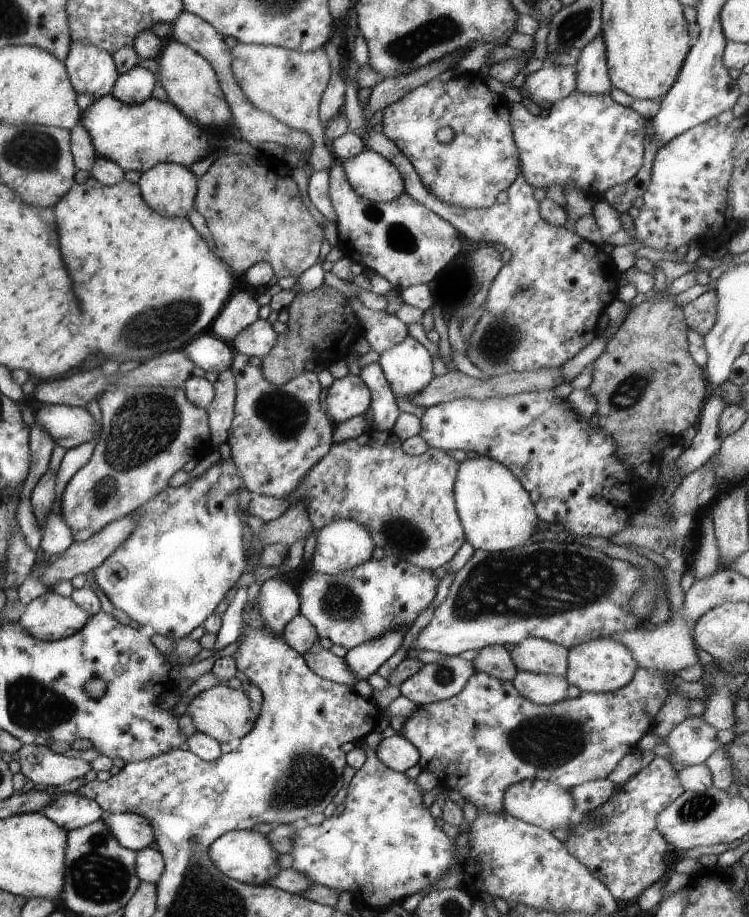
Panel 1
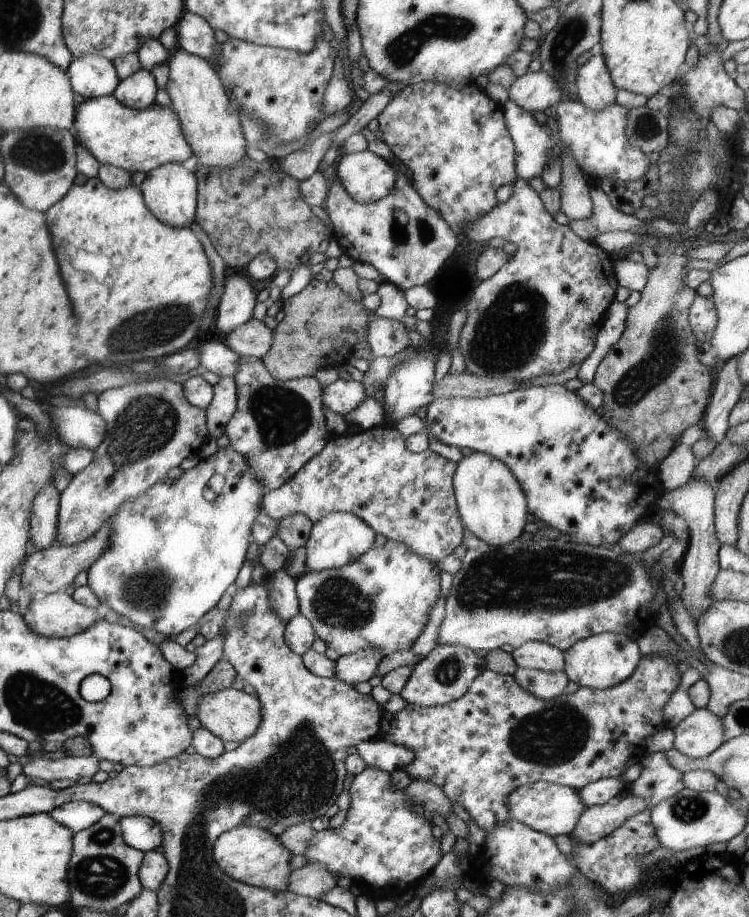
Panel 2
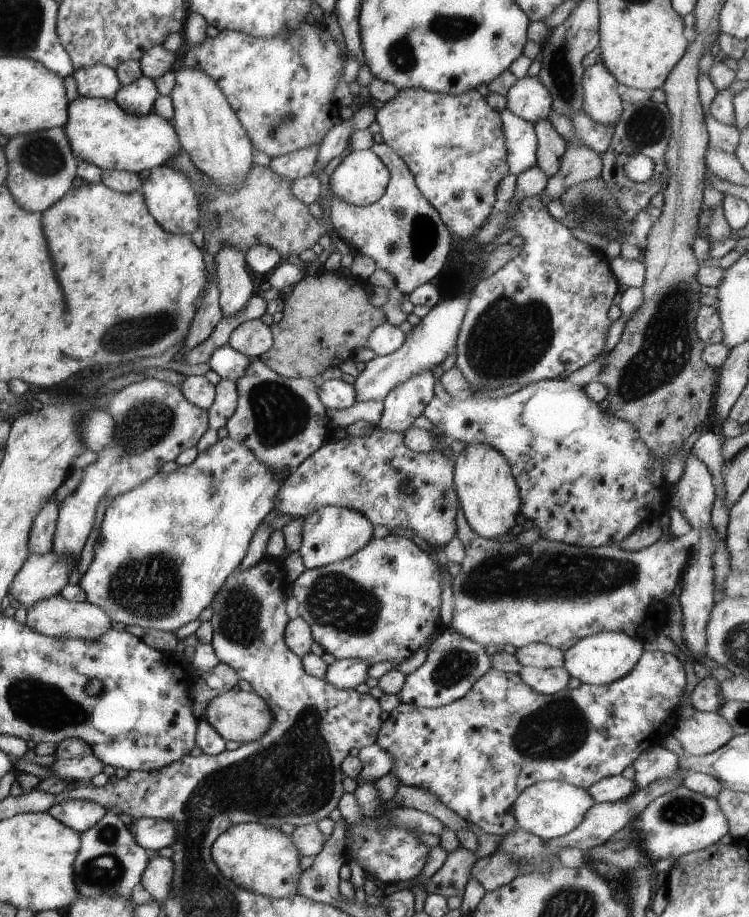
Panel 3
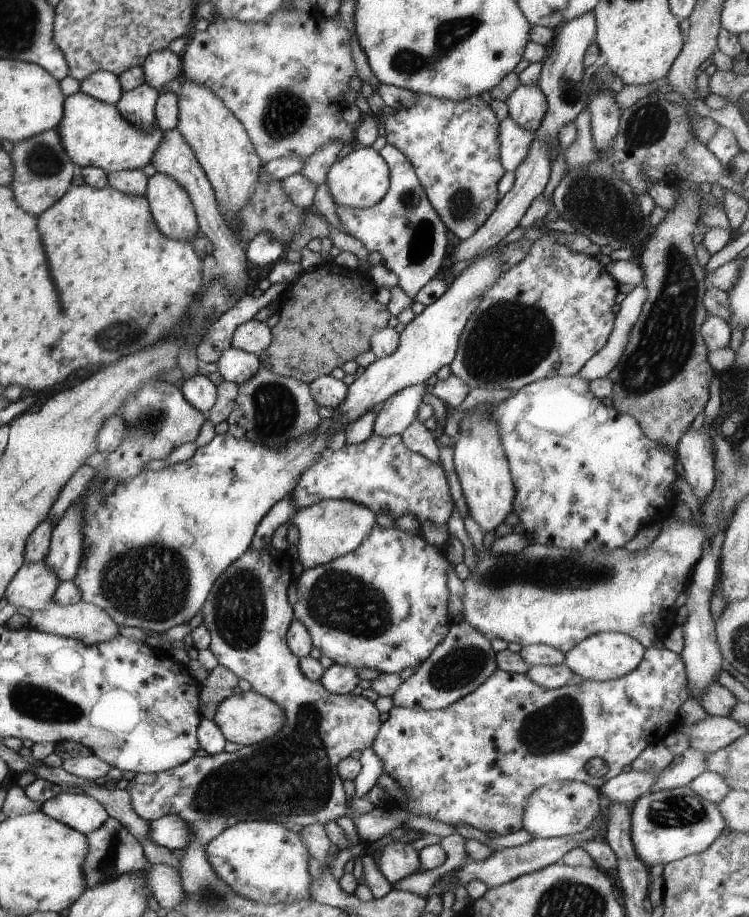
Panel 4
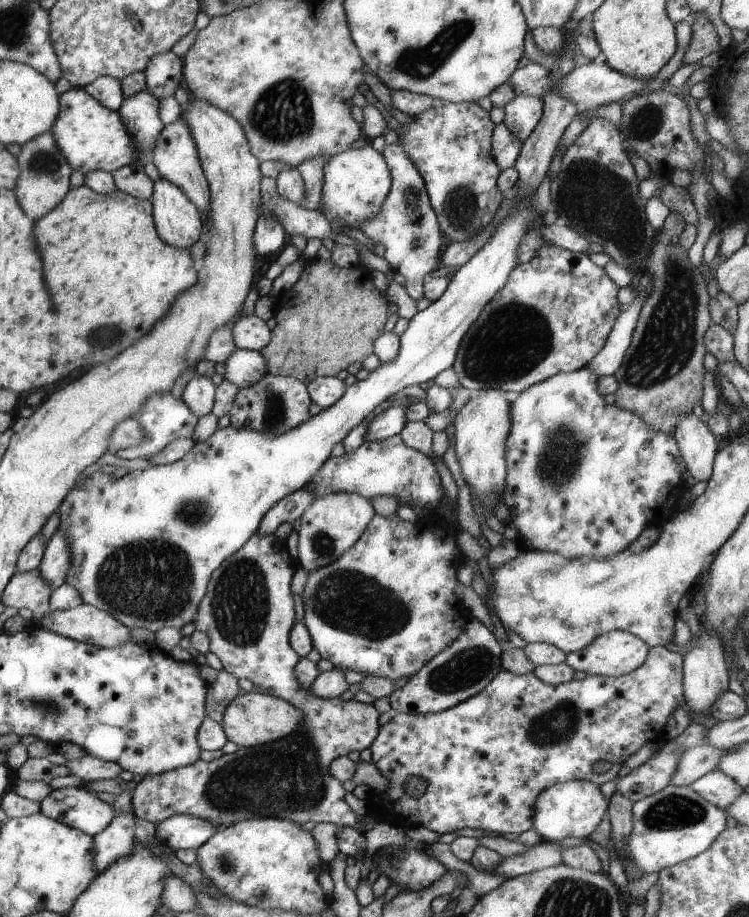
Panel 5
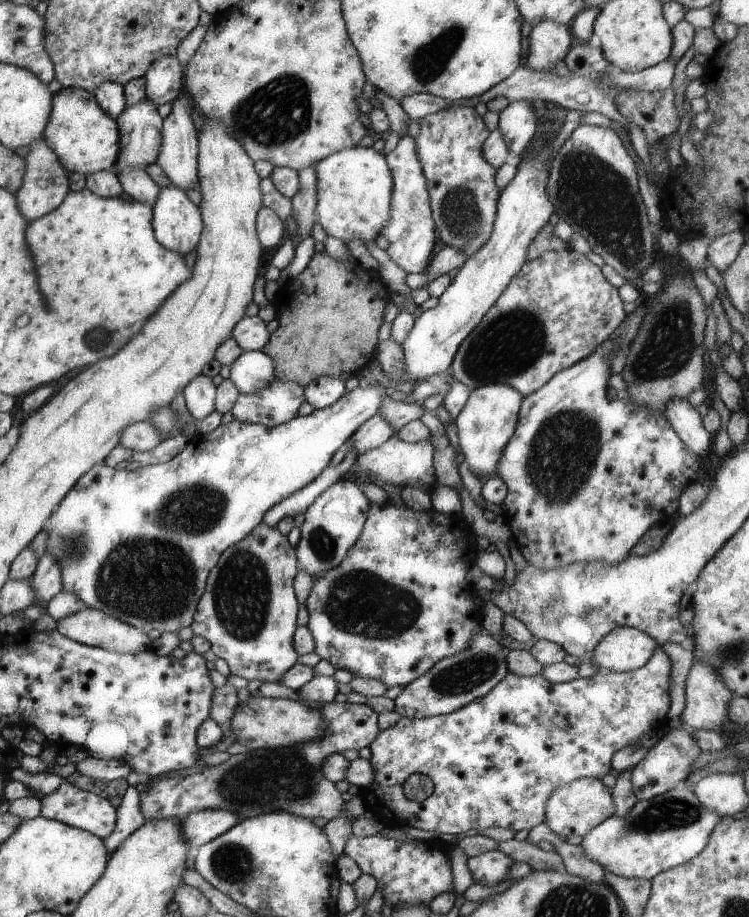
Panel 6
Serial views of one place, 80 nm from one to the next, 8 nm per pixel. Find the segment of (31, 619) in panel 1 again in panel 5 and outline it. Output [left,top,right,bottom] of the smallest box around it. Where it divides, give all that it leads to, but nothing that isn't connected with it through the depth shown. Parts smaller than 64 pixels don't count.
[40,602,134,649]

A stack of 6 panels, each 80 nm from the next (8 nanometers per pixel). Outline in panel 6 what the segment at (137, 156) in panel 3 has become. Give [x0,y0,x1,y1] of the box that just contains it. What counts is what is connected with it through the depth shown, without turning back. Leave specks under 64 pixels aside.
[42,87,118,175]

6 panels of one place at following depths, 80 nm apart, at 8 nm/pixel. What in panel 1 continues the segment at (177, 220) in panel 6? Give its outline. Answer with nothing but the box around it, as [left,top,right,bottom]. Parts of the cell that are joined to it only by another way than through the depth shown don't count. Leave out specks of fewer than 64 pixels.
[137,163,196,218]

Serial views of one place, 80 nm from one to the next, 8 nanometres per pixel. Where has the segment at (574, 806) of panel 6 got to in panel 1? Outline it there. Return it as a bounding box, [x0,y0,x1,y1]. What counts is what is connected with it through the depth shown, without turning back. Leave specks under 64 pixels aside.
[502,779,574,834]

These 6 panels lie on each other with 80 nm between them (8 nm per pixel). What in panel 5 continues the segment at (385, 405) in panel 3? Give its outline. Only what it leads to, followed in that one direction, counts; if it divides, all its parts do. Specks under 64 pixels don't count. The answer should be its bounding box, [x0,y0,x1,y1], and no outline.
[364,396,409,441]

